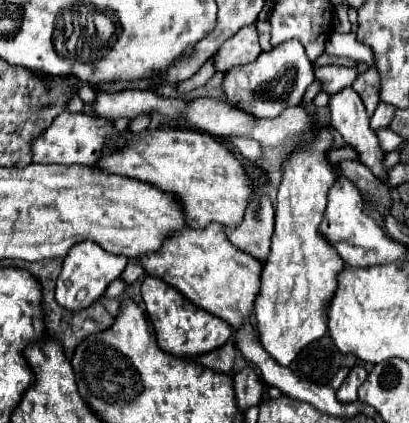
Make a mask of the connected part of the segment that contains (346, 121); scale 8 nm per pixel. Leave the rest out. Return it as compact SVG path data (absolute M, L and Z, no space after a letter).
M346 87L330 95L328 107L332 113L330 125L346 139L346 143L350 143L360 153L360 161L384 181L386 171L382 167L382 149L378 145L376 133L368 125L370 119L358 93L352 87Z

